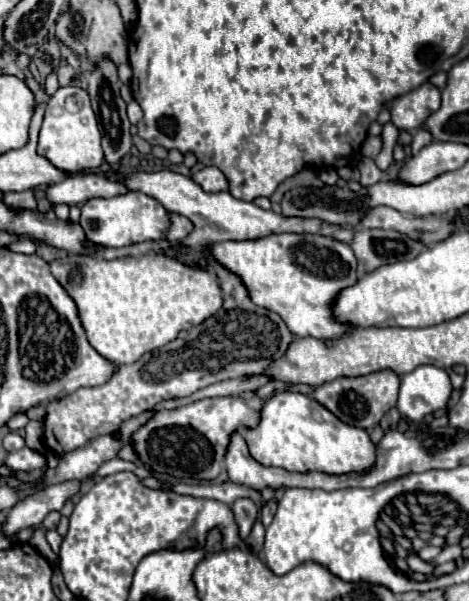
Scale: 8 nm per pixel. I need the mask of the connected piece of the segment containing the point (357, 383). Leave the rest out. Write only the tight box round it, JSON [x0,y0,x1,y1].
[313,370,399,430]

